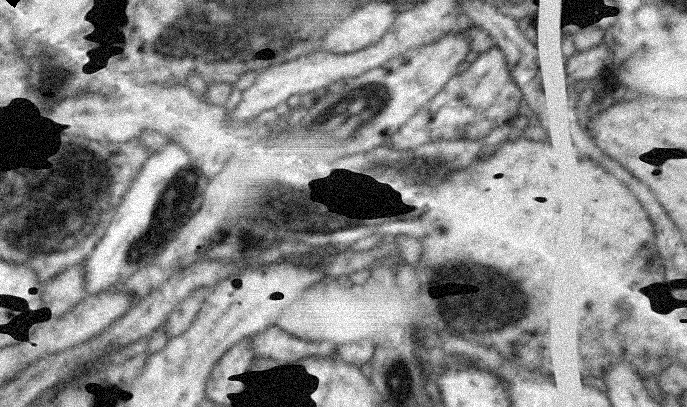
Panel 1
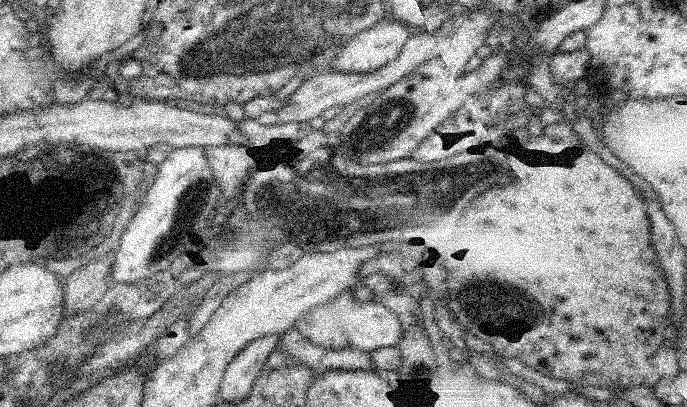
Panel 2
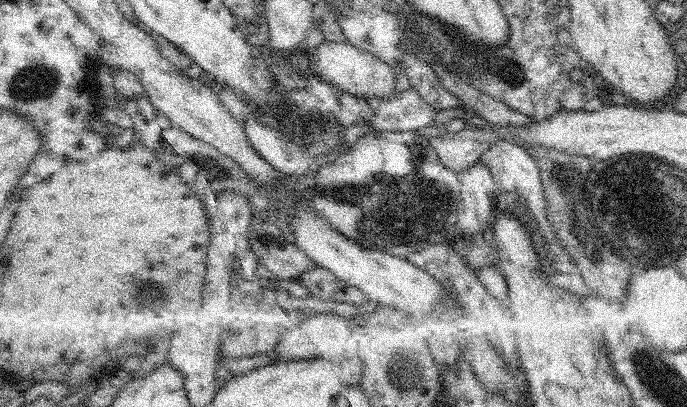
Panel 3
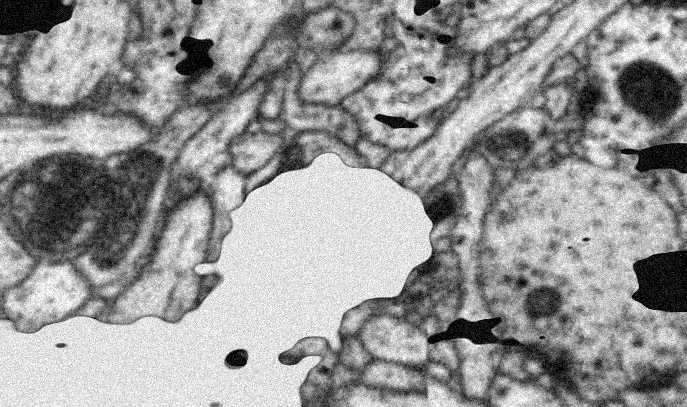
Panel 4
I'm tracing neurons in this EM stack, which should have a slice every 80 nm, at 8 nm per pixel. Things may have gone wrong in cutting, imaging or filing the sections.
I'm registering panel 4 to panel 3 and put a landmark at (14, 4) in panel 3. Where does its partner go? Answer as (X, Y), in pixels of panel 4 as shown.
(669, 7)

